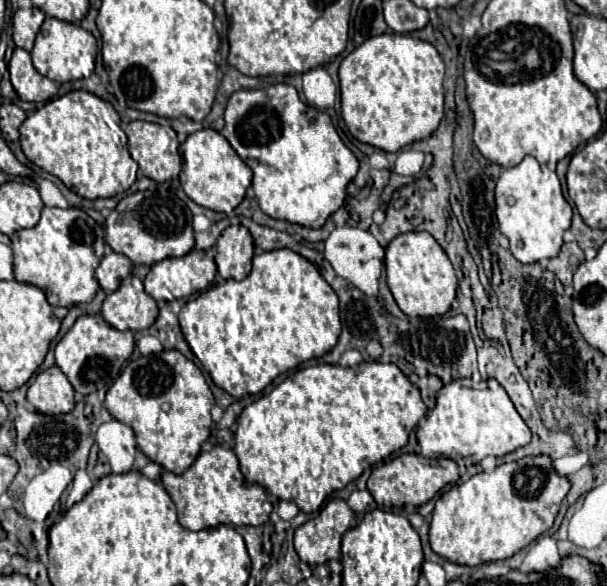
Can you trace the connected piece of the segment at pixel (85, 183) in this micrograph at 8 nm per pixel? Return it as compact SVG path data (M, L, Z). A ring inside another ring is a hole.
M73 90L49 100L21 124L19 132L27 160L57 176L71 192L83 198L97 200L123 194L137 179L139 165L129 154L117 110L87 90Z

